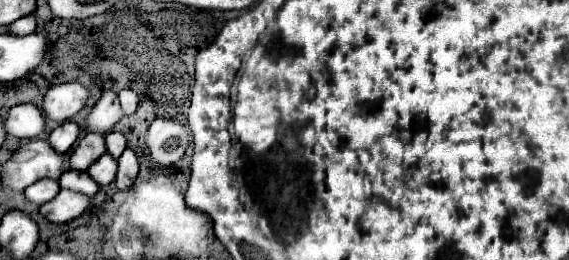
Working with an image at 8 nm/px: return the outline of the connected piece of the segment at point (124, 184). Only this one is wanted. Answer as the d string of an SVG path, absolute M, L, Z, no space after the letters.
M127 148L119 158L119 170L117 170L117 178L115 178L117 188L119 190L129 190L131 184L137 180L137 174L139 174L137 154L131 148Z

